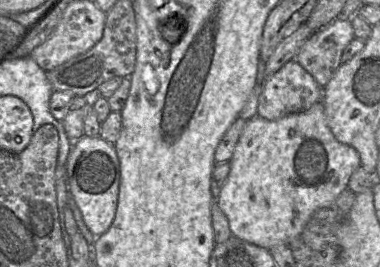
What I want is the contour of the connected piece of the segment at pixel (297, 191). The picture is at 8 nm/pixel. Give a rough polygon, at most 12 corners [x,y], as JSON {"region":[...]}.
{"region":[[322,101],[247,120],[215,201],[288,245],[361,166]]}

